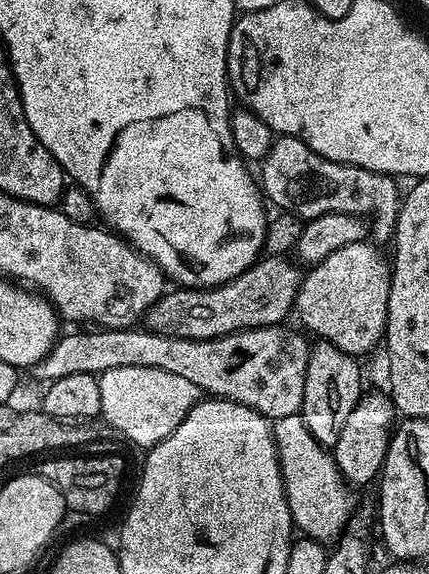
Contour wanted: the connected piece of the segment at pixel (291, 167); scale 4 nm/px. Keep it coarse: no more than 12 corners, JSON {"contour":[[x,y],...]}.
{"contour":[[278,136],[260,167],[275,209],[369,218],[393,237],[399,181]]}

